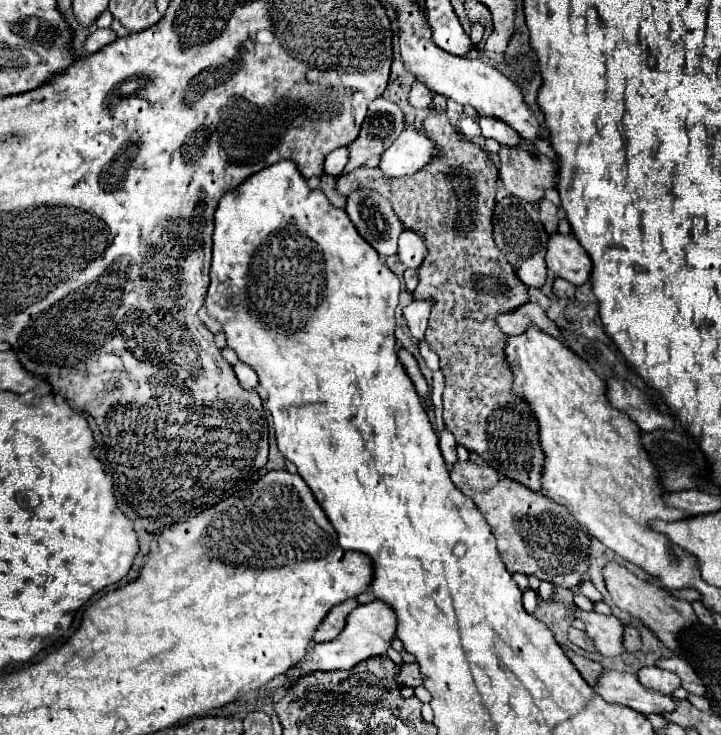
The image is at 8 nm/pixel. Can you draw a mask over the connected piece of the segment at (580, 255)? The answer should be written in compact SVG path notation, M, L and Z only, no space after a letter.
M550 235L546 263L550 271L574 285L584 285L592 273L592 261L574 235Z

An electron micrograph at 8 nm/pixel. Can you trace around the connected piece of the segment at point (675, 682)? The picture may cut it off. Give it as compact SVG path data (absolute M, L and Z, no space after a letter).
M644 667L636 675L642 685L652 687L666 695L672 695L680 687L680 677L676 677L676 673L660 669L660 667Z

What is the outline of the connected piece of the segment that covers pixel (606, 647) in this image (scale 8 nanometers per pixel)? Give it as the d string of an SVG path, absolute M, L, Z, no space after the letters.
M573 606L572 611L575 616L579 616L586 623L586 633L594 639L596 649L604 657L618 657L626 649L622 645L622 635L624 635L624 625L620 619L614 615L598 615L598 613L586 613L578 606Z

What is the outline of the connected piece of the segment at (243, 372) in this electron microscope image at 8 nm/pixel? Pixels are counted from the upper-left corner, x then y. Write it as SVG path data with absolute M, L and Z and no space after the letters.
M238 361L232 369L234 369L234 373L236 373L236 377L238 377L238 381L240 381L240 385L242 385L244 389L256 389L258 377L256 377L256 373L254 373L252 367L248 367L246 363Z

